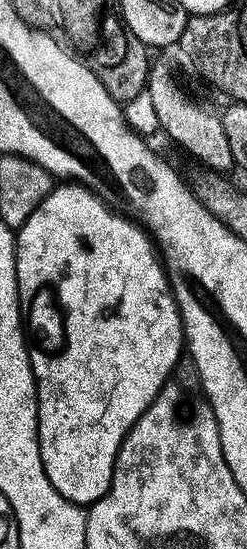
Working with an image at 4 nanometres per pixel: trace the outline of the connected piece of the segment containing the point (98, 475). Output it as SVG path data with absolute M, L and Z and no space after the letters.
M61 184L54 189L51 196L47 196L47 200L43 200L41 207L35 212L35 216L31 216L31 220L27 220L27 224L23 224L17 234L17 275L19 276L19 292L21 293L21 312L23 315L23 325L27 331L27 341L29 344L29 359L33 365L33 375L37 381L37 403L39 404L39 444L41 445L41 455L43 456L43 468L47 468L47 480L51 480L51 484L55 484L55 488L62 494L68 502L82 508L92 508L96 502L103 500L103 496L107 496L107 492L113 483L113 473L115 472L115 464L119 452L123 448L123 444L127 440L127 436L135 428L135 424L142 418L146 412L153 407L155 399L161 396L161 391L165 389L167 380L177 370L177 365L181 362L181 353L184 355L187 350L185 340L185 325L181 319L181 309L177 307L177 299L173 297L171 283L166 267L163 265L162 259L159 257L158 247L155 245L154 239L136 221L130 220L128 217L120 218L115 211L109 210L109 206L104 197L94 194L92 190L80 184Z

